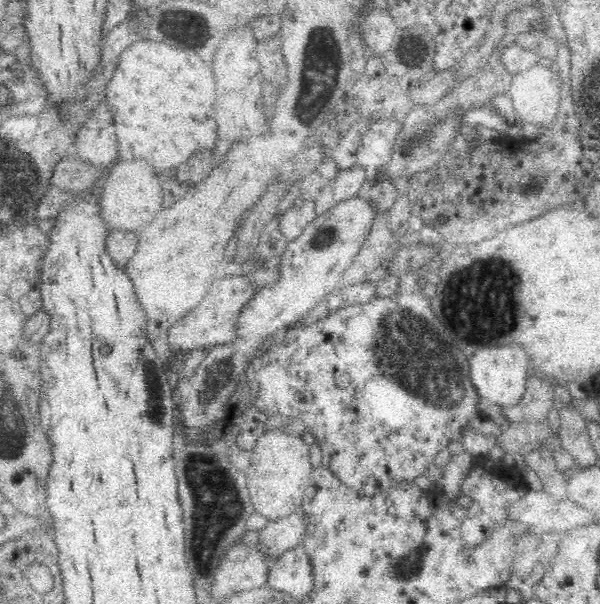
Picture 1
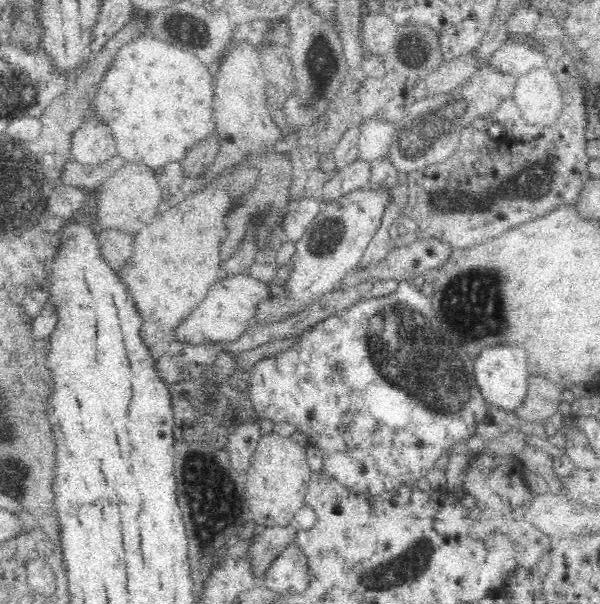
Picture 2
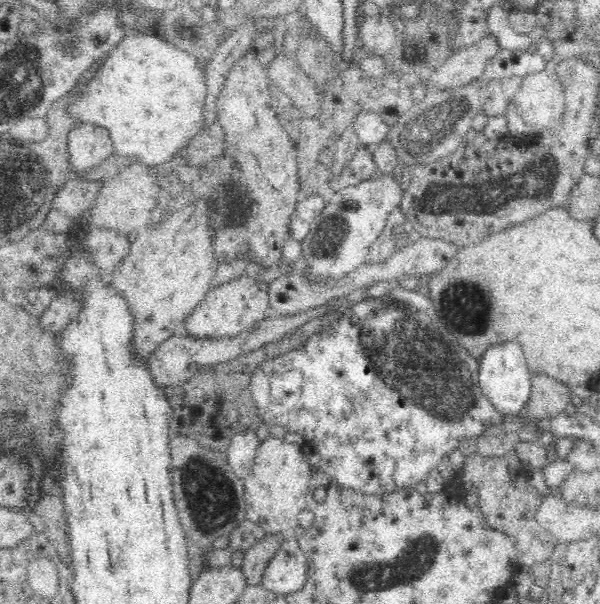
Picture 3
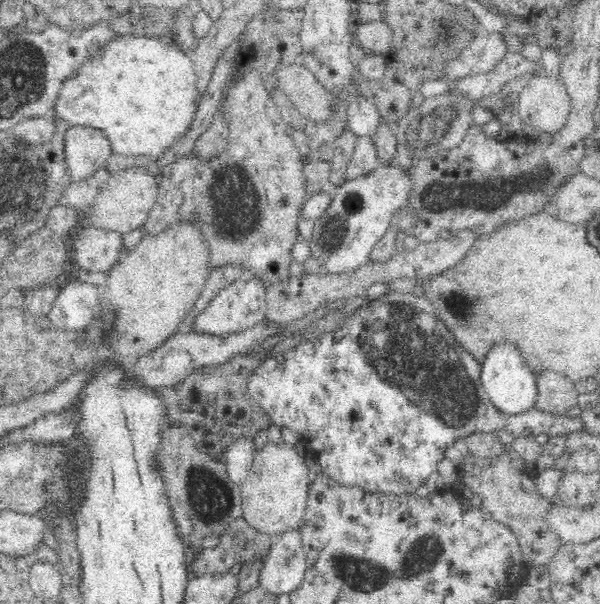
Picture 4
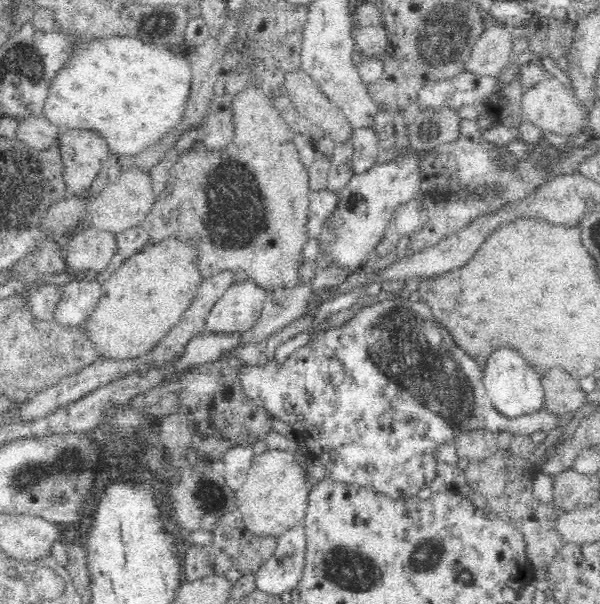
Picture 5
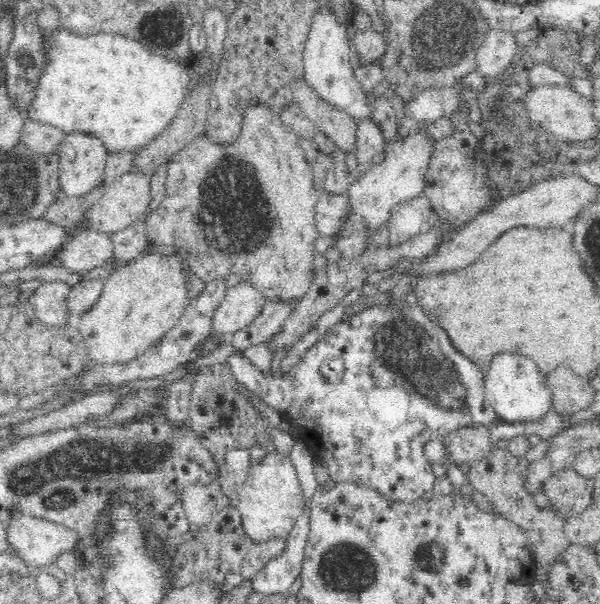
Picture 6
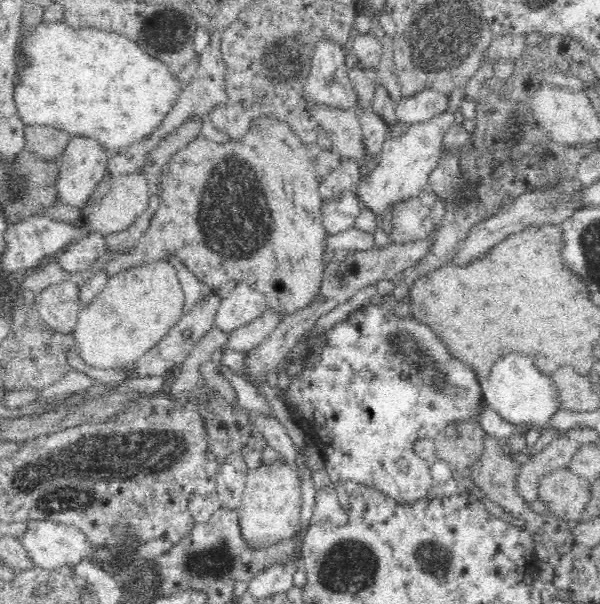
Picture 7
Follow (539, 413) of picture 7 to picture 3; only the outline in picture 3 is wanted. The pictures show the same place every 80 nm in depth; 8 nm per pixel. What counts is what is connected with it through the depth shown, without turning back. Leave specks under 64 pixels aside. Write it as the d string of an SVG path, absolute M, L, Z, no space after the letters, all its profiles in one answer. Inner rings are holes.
M506 344L506 346L492 346L486 348L486 352L478 360L477 379L481 392L493 404L500 414L506 418L516 418L521 408L524 408L532 393L530 380L533 373L524 362L524 352L518 344Z

